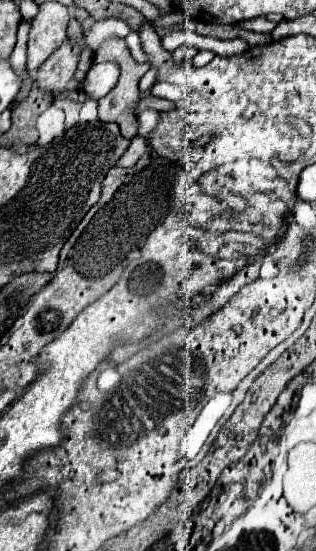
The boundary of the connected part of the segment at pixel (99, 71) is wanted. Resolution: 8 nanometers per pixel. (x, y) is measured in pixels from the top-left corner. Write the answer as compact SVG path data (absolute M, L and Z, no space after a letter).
M101 62L101 64L91 66L83 86L85 86L85 92L93 96L93 100L99 100L101 96L105 96L109 90L115 88L117 80L119 80L119 64Z

